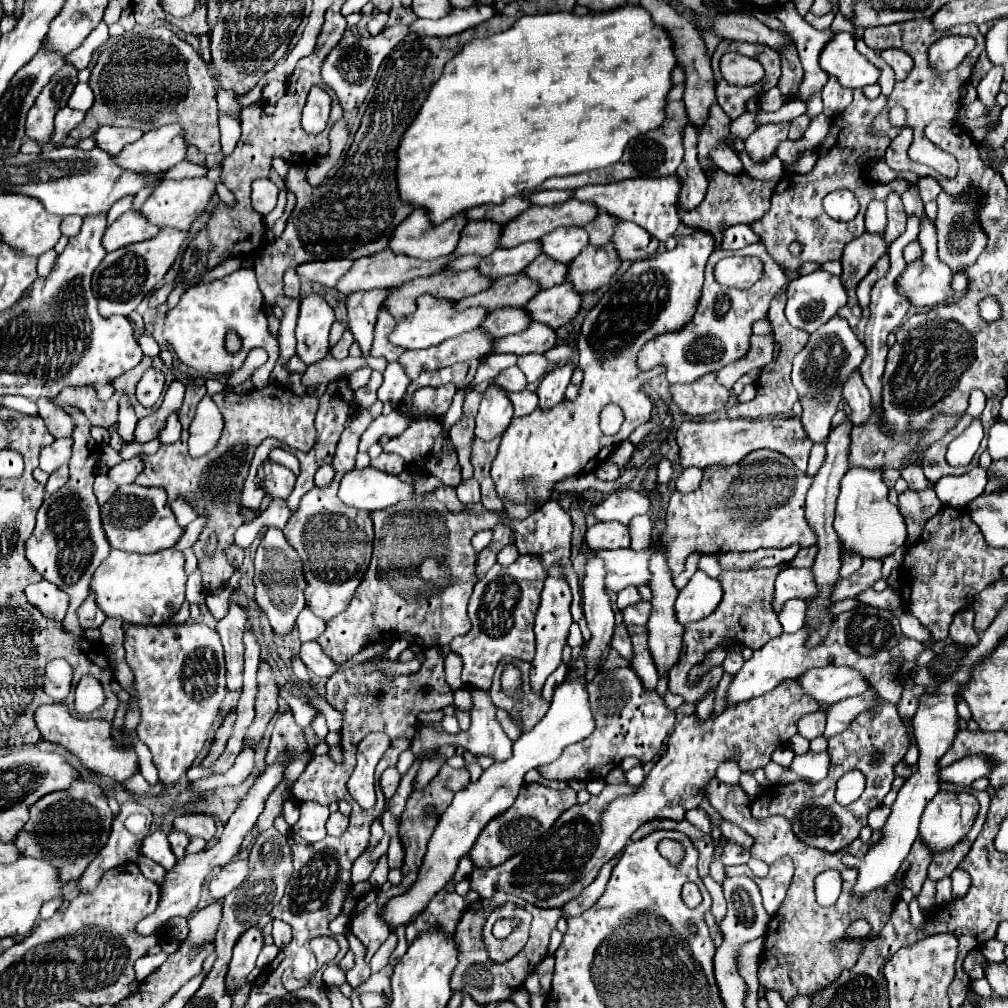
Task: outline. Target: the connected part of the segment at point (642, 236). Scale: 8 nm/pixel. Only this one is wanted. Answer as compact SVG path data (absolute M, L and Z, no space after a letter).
M618 222L610 242L614 244L620 260L630 262L648 258L658 250L658 240L654 240L654 236L650 236L646 230L638 228L638 224L632 222Z

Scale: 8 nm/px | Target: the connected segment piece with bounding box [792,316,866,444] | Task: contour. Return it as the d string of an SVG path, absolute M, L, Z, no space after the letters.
M834 316L828 320L818 332L810 334L808 344L794 356L794 368L792 368L792 384L800 394L802 402L802 424L814 444L820 444L826 440L830 434L832 426L830 420L842 400L842 394L838 392L838 384L842 384L842 376L846 372L852 372L854 368L860 366L862 356L866 354L864 344L856 338L848 322L840 316Z

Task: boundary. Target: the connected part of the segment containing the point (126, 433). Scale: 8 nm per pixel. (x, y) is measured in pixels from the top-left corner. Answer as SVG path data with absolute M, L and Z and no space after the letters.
M124 394L120 398L120 418L118 418L118 434L124 438L124 442L134 442L134 426L138 418L132 408L132 400Z

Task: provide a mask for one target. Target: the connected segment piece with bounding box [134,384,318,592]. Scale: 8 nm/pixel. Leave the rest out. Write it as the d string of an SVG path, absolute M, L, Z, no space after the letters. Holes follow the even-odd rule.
M188 384L182 408L178 410L180 424L182 424L180 440L174 444L162 444L156 454L148 454L148 456L140 454L144 468L138 474L134 484L162 486L168 490L168 502L172 502L176 498L184 498L190 502L190 506L194 506L194 510L198 514L208 514L204 530L200 532L192 550L198 558L198 568L202 572L202 584L210 592L224 586L234 572L232 564L224 556L224 550L234 542L236 528L246 522L246 518L240 512L240 508L242 508L240 494L242 494L244 480L248 476L248 468L250 468L250 462L254 458L258 444L266 438L278 438L280 442L288 444L290 448L308 452L316 440L314 416L318 410L318 398L310 398L310 396L298 398L294 392L288 392L284 398L276 398L276 396L264 396L262 392L264 390L244 392L244 394L236 394L236 392L214 394L212 400L216 402L216 406L220 408L220 412L224 416L224 434L212 452L208 452L202 458L190 458L188 446L186 446L188 426L194 418L198 402L206 396L206 386ZM212 532L216 532L216 536L218 536L218 548L216 548L216 554L212 558L208 558L204 554L204 544Z

